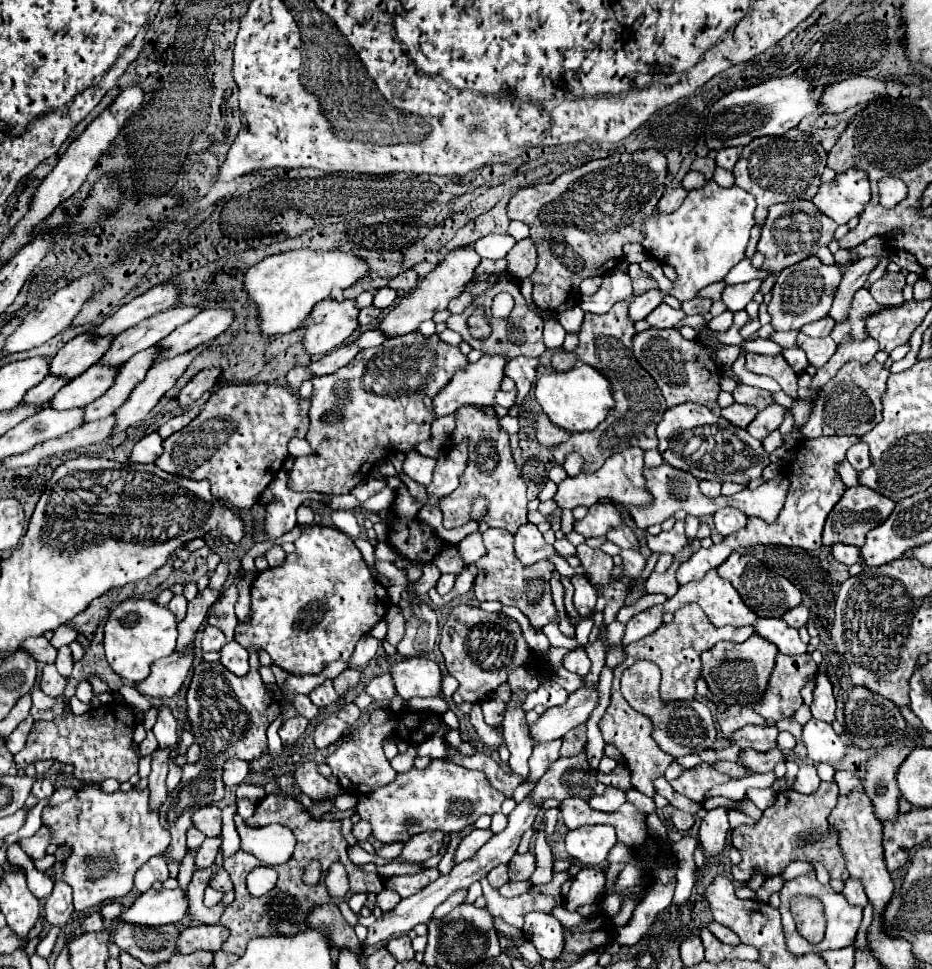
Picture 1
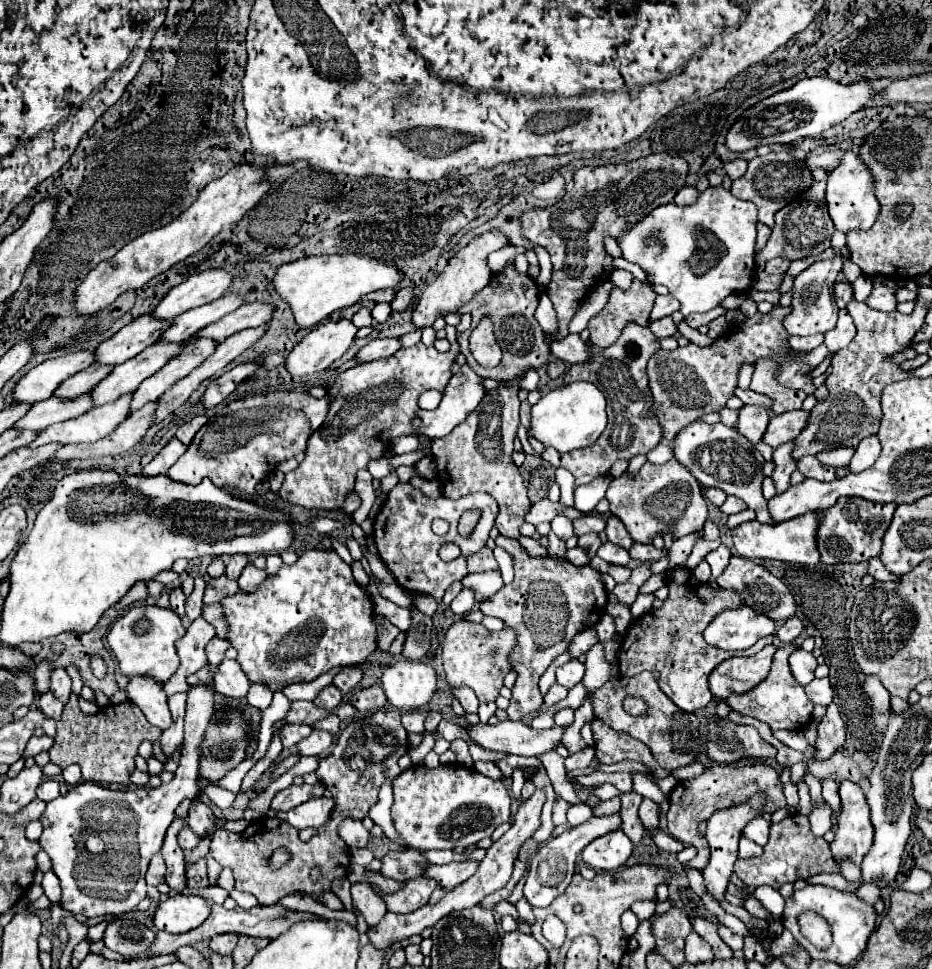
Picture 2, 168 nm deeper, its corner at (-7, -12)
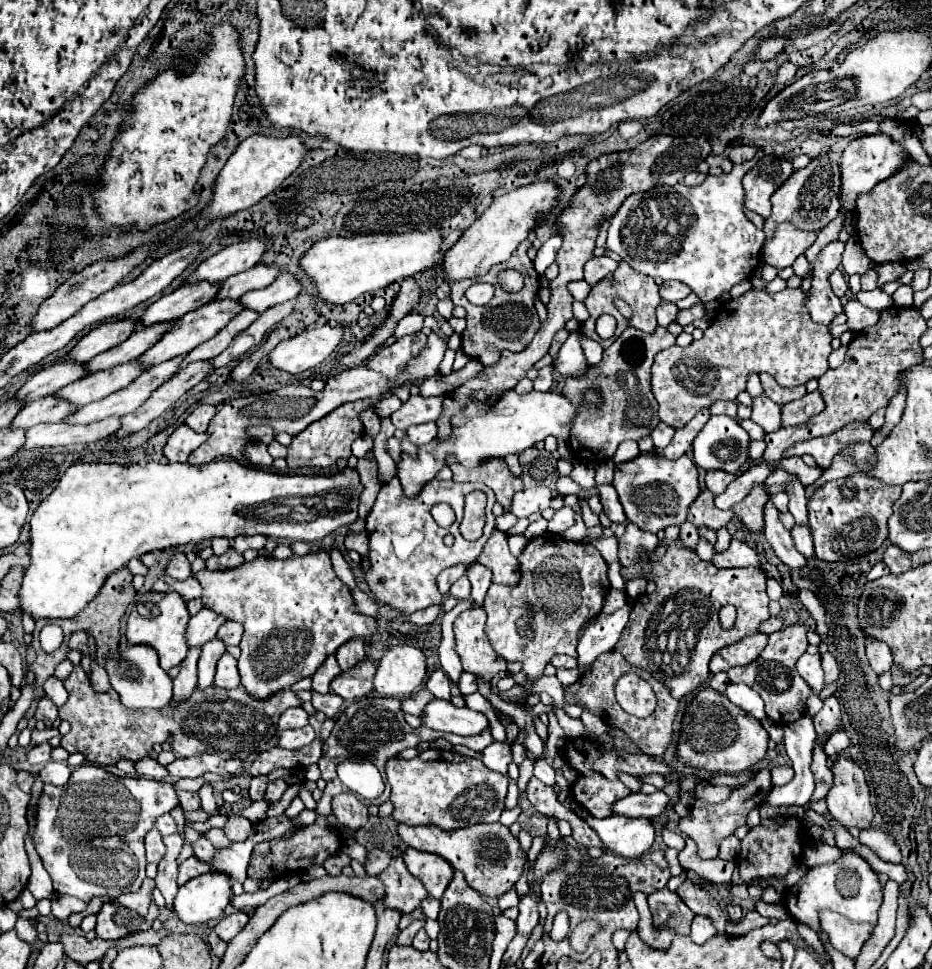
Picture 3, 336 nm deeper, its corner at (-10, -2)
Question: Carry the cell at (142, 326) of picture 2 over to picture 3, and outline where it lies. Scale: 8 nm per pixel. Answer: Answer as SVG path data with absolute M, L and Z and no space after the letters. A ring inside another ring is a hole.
M197 283L191 287L181 285L177 291L163 295L155 303L151 303L143 315L139 317L141 327L151 327L155 323L167 323L173 319L183 317L189 311L195 311L195 307L203 307L215 297L215 291L219 287L211 287L211 283Z

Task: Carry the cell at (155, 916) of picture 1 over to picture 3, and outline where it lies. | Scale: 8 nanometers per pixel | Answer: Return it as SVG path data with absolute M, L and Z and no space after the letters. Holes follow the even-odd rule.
M205 873L179 887L173 913L183 923L207 923L223 915L231 897L231 879L223 873Z

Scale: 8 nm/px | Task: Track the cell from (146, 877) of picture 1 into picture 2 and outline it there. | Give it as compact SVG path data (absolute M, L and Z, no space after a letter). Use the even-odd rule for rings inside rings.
M156 853L156 857L152 857L152 861L148 865L146 883L156 887L156 885L164 883L164 875L166 875L166 865L164 865L164 859L162 859L162 853Z

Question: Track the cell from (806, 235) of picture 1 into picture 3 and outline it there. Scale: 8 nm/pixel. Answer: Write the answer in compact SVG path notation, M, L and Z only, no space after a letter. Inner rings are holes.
M815 157L809 167L795 171L779 191L773 195L773 213L765 219L765 237L773 237L781 223L791 223L801 231L821 231L839 215L839 167L831 165L829 157Z

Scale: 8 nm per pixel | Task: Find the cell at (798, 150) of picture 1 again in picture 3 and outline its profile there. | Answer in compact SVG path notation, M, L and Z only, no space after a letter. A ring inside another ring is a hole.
M763 155L743 177L745 207L767 219L771 215L771 195L793 175L793 171L795 169L789 159Z

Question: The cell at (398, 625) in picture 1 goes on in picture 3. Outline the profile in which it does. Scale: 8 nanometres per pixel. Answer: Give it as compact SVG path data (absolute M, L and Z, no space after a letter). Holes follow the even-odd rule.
M355 587L355 589L353 589L353 597L355 597L357 607L359 607L361 613L371 615L371 617L375 617L375 615L379 613L379 605L377 605L377 601L375 601L369 593L365 593L365 591L361 591L359 587Z

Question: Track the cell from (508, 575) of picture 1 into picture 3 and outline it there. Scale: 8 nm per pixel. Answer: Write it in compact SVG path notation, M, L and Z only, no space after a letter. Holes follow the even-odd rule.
M543 533L527 543L519 555L523 563L521 581L515 585L491 585L483 603L487 611L487 639L497 655L507 661L519 661L527 683L543 677L545 665L553 655L565 653L575 657L579 629L601 613L605 595L611 585L607 579L607 563L593 545L573 543L557 533ZM527 619L531 637L519 633L517 621Z

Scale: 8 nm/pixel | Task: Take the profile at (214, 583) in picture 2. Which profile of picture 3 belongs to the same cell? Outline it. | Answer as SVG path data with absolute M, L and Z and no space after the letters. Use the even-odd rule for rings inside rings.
M233 549L223 553L223 555L213 555L211 559L207 559L207 569L209 571L229 571L229 569L235 569L239 565L243 565L243 555L235 553Z

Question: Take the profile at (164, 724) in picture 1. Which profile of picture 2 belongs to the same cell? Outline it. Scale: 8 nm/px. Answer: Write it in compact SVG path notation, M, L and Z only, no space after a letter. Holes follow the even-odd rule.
M130 677L126 685L126 697L144 713L152 725L166 729L172 723L168 697L162 685L152 681L152 677Z

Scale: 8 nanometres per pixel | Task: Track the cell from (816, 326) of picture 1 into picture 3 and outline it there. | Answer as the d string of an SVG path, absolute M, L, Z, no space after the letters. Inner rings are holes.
M849 299L843 307L845 315L847 315L847 327L849 331L857 333L861 331L863 327L869 327L869 325L875 325L877 319L879 319L879 311L873 311L873 309L867 309L863 307L857 299Z

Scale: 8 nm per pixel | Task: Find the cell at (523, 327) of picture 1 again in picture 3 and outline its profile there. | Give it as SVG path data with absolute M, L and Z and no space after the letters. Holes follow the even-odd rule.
M525 239L523 243L519 243L519 247L515 249L515 253L511 255L509 261L495 265L485 277L479 277L479 279L463 279L459 283L451 283L451 301L455 305L465 307L465 311L467 311L467 317L465 317L467 319L467 327L463 331L463 351L471 359L481 361L485 367L491 367L491 365L497 365L499 363L499 351L501 349L509 349L509 351L515 351L515 353L527 349L529 343L533 341L535 333L541 327L541 321L539 321L537 311L535 311L535 297L539 293L539 273L535 271L533 261L527 257L527 249L529 247L531 247L531 241ZM507 269L515 269L515 271L519 271L525 277L525 285L523 285L521 291L509 293L497 281L497 275L501 271L507 271ZM475 281L487 281L487 283L495 285L495 297L487 305L483 305L483 307L471 305L467 301L467 297L465 297L465 291Z

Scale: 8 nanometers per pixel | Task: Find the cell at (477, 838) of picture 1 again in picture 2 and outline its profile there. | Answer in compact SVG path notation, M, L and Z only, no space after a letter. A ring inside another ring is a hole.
M464 861L464 863L448 863L448 865L430 865L428 869L424 869L424 877L434 879L438 887L450 891L454 887L458 887L460 883L464 883L466 879L470 879L478 869L476 861Z

